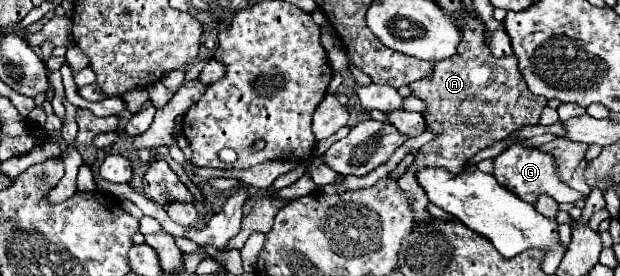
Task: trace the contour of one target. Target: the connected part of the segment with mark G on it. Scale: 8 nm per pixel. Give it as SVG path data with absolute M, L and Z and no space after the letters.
M515 143L493 159L493 169L495 169L493 177L505 189L513 191L519 199L523 199L531 205L535 205L541 195L549 195L557 203L575 203L577 199L583 197L579 191L571 189L565 181L561 181L561 177L557 177L557 165L555 165L553 157L549 157L549 153L541 153L541 149L537 149L537 147L527 147L523 143Z

